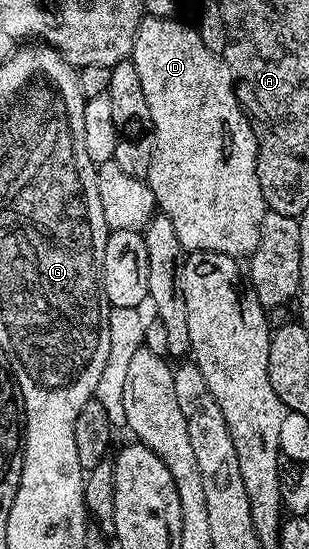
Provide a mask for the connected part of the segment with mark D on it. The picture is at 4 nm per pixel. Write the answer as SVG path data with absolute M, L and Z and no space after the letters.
M142 16L137 34L133 40L133 52L131 60L135 72L139 75L139 84L143 89L143 99L147 99L147 111L149 112L148 124L153 125L151 136L153 139L153 154L151 155L151 167L147 183L157 200L158 210L167 219L171 219L171 227L175 227L175 235L179 239L182 250L215 251L228 257L238 259L248 258L255 251L261 234L261 224L267 212L263 191L259 191L259 175L257 174L257 140L253 134L253 128L249 126L249 118L245 116L245 110L237 101L237 90L233 87L233 76L227 67L227 63L218 54L207 51L203 39L199 39L196 28L192 24L184 25L173 17Z

